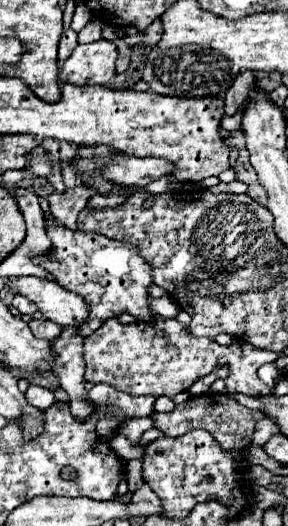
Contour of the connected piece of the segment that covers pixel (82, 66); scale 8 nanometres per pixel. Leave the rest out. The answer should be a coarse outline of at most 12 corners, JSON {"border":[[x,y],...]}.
{"border":[[99,39],[77,45],[59,81],[105,85],[115,77],[117,47]]}

